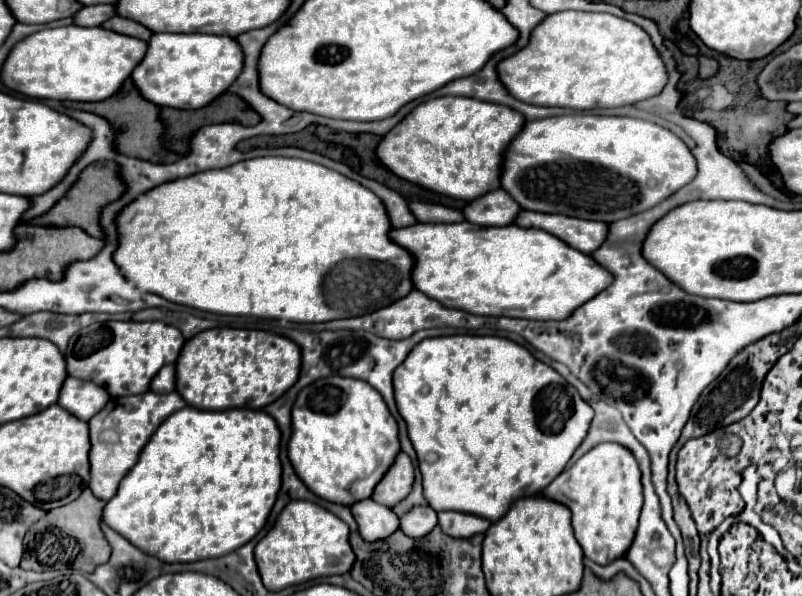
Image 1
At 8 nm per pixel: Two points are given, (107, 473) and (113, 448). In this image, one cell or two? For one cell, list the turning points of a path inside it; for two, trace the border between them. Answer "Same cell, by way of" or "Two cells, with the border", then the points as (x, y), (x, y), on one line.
Same cell, by way of (113, 460)

